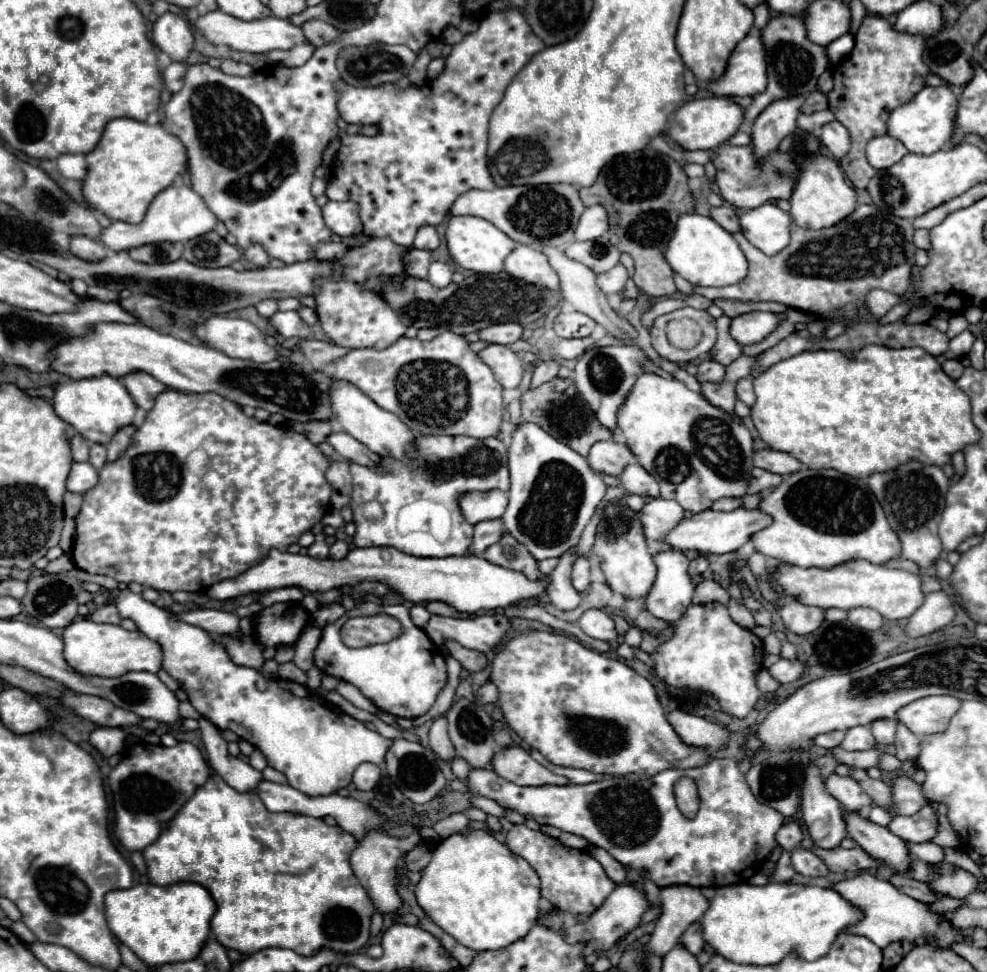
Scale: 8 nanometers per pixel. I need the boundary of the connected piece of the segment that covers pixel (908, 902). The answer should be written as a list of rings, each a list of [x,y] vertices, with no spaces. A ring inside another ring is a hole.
[[[864,873],[854,879],[834,883],[832,889],[838,891],[840,895],[844,895],[844,899],[848,899],[850,903],[854,903],[856,907],[860,907],[866,913],[866,917],[862,921],[848,927],[846,931],[868,937],[878,947],[886,947],[892,941],[916,941],[918,943],[922,937],[928,937],[934,947],[948,947],[950,943],[960,941],[960,933],[950,927],[950,921],[942,921],[938,913],[932,913],[920,901],[916,901],[908,895],[900,895],[900,891],[896,891],[896,887],[892,887],[892,883],[882,881],[876,875]]]

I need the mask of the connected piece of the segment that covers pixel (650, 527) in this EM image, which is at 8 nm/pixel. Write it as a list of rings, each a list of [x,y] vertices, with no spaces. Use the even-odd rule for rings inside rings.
[[[652,499],[640,511],[640,521],[644,525],[644,533],[652,541],[662,541],[682,519],[686,511],[676,501]]]

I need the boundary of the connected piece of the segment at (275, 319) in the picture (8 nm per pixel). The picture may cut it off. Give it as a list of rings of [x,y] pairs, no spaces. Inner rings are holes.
[[[276,311],[268,319],[282,337],[308,337],[310,325],[298,315],[298,311]]]

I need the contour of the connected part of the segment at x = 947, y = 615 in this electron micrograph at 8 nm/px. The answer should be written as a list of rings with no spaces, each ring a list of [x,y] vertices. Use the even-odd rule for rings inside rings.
[[[934,591],[926,597],[924,605],[912,613],[912,617],[904,627],[904,633],[908,637],[922,637],[934,633],[944,625],[948,625],[954,619],[954,615],[956,611],[950,597],[942,591]]]

